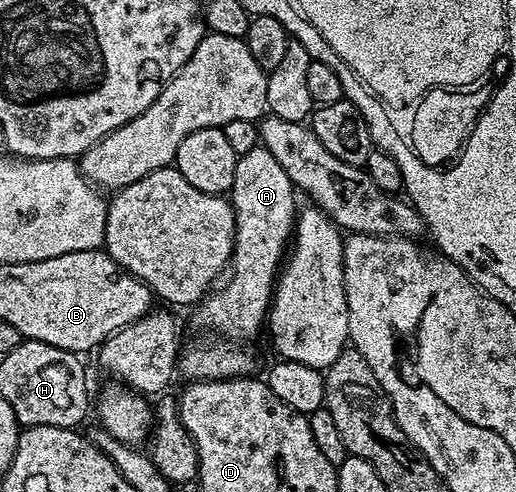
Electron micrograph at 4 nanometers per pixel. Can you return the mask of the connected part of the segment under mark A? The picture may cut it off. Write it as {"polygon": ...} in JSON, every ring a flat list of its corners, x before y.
{"polygon":[[260,145,252,149,252,153,238,156,236,173,228,192,230,204,234,206,234,251,228,264,230,280,211,290,197,304,195,311,198,312,194,315,194,323,200,330,229,341,215,343,210,339,187,351,185,348,180,355,180,371,187,375,187,380,236,379,253,372,250,371,254,367,253,353,245,351,238,343,256,338,258,330,261,327,263,330,267,322,274,284,292,243,296,222,294,195,296,188,293,181,284,169,280,169,276,157,272,157,266,147]]}

